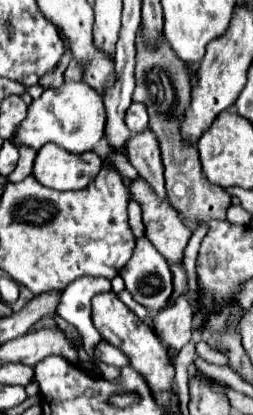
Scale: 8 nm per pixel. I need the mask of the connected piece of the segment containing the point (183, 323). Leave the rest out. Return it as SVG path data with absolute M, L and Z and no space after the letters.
M181 294L153 318L153 324L157 336L179 352L191 340L193 332L191 320L193 320L193 308L189 304L187 294Z

